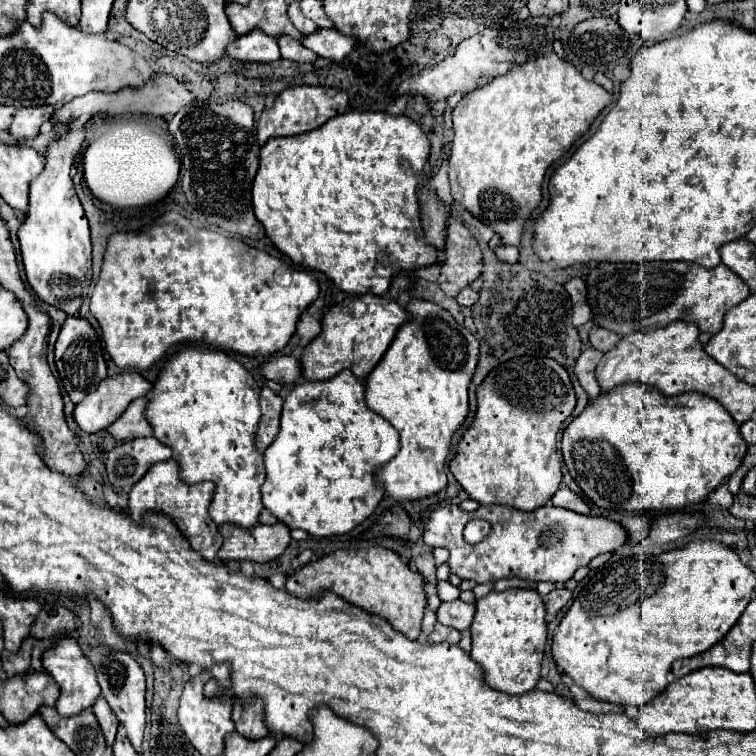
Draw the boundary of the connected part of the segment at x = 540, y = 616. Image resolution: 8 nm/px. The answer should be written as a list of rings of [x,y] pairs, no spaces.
[[[535,589],[491,591],[475,601],[475,617],[471,623],[471,659],[485,671],[485,681],[497,691],[523,695],[535,689],[541,679],[541,661],[547,643],[545,605]]]

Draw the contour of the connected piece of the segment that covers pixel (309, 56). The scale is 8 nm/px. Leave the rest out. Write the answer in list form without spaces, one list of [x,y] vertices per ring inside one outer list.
[[[279,37],[277,43],[281,47],[281,57],[283,59],[291,59],[291,61],[299,61],[299,63],[309,63],[309,61],[317,59],[317,55],[313,51],[305,49],[293,37]]]

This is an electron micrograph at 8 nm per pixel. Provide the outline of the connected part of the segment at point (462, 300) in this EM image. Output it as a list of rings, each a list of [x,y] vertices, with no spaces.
[[[465,287],[465,289],[457,295],[457,303],[459,303],[461,307],[471,307],[471,305],[477,303],[477,299],[479,299],[479,295],[477,295],[477,291],[473,291],[471,287]]]

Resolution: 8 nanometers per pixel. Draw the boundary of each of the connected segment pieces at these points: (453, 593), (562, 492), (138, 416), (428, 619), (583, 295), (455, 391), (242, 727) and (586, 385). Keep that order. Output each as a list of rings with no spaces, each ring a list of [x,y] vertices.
[[[441,581],[441,583],[437,583],[437,591],[439,591],[437,595],[439,595],[441,601],[453,601],[453,599],[459,597],[459,587],[451,585],[449,581]]]
[[[565,483],[561,485],[561,489],[557,489],[557,493],[553,495],[551,501],[557,507],[563,507],[563,509],[571,509],[571,511],[577,511],[577,513],[583,513],[583,515],[589,513],[589,505],[577,493],[573,493]]]
[[[139,397],[131,401],[131,405],[125,409],[125,413],[107,427],[107,431],[117,439],[117,441],[131,441],[137,437],[149,437],[153,429],[149,427],[143,411],[147,407],[147,399]]]
[[[426,608],[425,615],[422,621],[422,633],[424,639],[431,634],[431,632],[433,631],[433,627],[436,623],[437,623],[436,612],[433,612],[429,608]]]
[[[569,279],[565,283],[565,289],[567,293],[571,295],[571,299],[577,303],[577,301],[585,301],[587,299],[587,289],[585,289],[585,283],[581,279]]]
[[[411,297],[405,309],[411,313],[411,321],[399,329],[395,341],[391,341],[391,349],[387,349],[383,361],[369,373],[365,383],[367,407],[385,417],[401,435],[401,449],[397,457],[393,457],[379,471],[379,481],[385,483],[385,491],[397,503],[431,497],[447,485],[447,475],[443,471],[445,457],[449,453],[453,433],[467,417],[467,387],[479,359],[477,339],[463,325],[459,325],[449,311],[417,297]]]
[[[235,701],[233,721],[235,721],[237,733],[245,737],[259,739],[269,733],[267,725],[263,725],[263,703],[261,701],[251,701],[247,705],[243,705],[241,701]]]
[[[587,347],[581,351],[577,363],[575,363],[575,375],[579,379],[579,383],[583,385],[583,389],[589,393],[589,399],[597,399],[601,389],[599,383],[595,379],[595,367],[601,361],[603,353],[597,351],[595,347]]]

